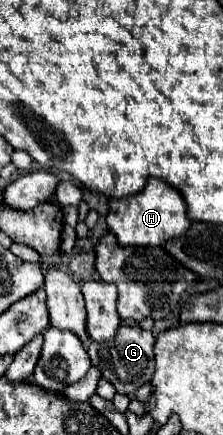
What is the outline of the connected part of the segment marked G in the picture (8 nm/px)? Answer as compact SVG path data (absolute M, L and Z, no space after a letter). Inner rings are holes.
M122 325L114 341L106 341L106 343L92 341L88 345L88 355L92 363L102 371L102 377L108 379L118 393L132 395L140 385L148 383L154 375L154 365L156 365L154 343L156 339L152 331L144 331L140 325Z

